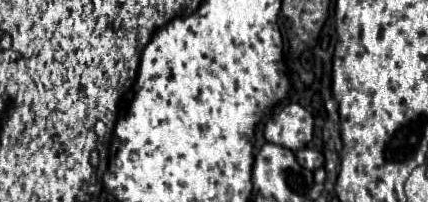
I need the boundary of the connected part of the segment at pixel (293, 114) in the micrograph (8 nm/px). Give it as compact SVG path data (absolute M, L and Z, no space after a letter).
M287 104L265 124L265 138L271 144L297 152L313 138L313 116L299 104Z

